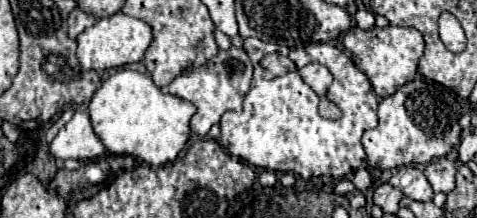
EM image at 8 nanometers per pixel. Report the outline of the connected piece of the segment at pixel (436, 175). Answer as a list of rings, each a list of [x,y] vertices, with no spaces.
[[[438,157],[438,159],[430,161],[424,169],[424,175],[426,175],[426,179],[430,181],[430,185],[436,193],[438,191],[450,193],[454,189],[456,167],[454,167],[454,161],[450,161],[446,157]]]

